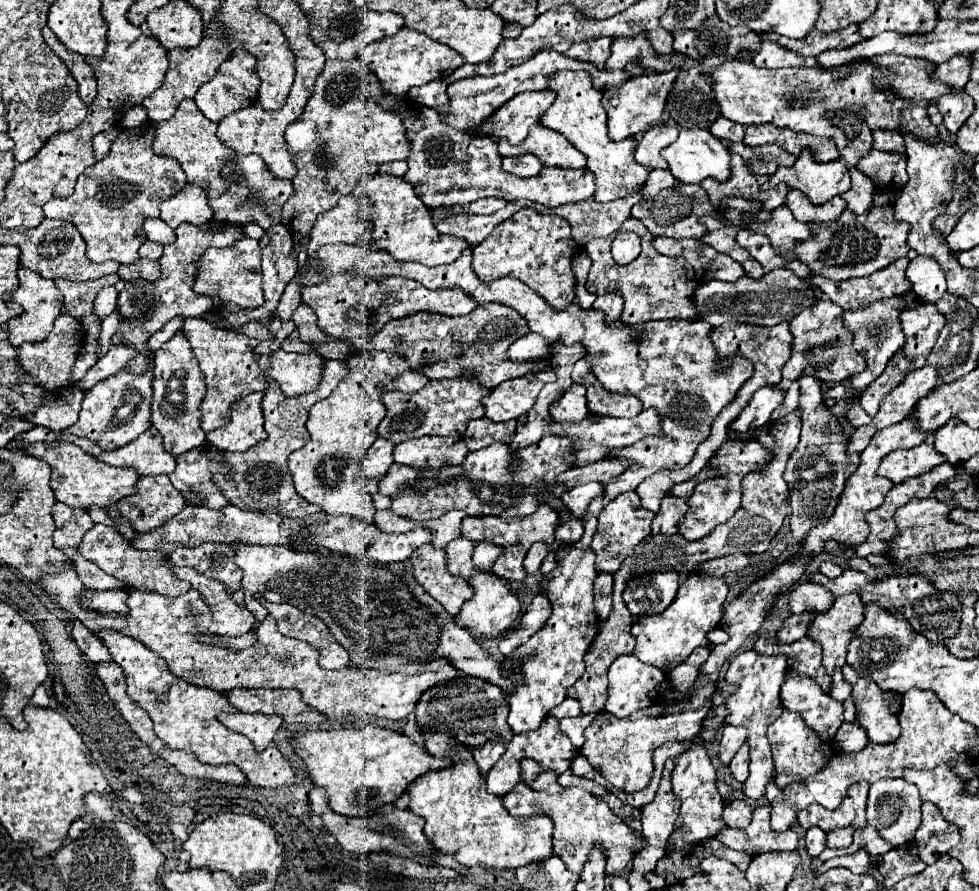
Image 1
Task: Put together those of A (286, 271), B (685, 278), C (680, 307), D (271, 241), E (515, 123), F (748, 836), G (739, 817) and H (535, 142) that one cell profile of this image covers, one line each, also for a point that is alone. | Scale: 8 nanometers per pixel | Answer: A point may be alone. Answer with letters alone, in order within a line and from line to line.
A D
B C
E
F
G
H

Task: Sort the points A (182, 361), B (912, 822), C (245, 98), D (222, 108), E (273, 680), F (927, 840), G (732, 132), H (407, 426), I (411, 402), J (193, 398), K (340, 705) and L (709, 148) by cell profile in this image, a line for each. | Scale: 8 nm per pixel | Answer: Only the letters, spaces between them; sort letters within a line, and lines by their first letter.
A J
B
C D
E K
F
G
H I
L

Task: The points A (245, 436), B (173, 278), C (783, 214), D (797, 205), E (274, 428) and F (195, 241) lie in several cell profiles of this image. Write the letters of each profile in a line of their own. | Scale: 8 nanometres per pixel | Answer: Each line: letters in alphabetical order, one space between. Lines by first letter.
A
B F
C
D
E

